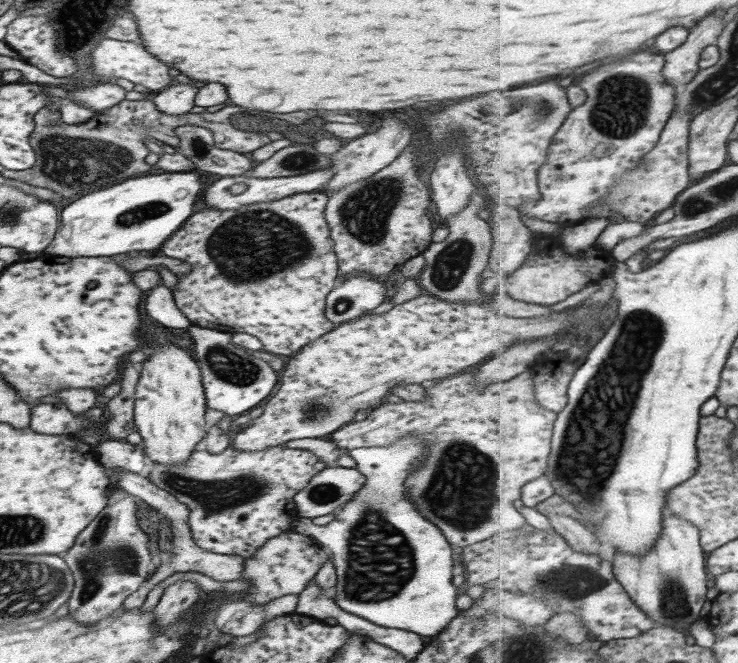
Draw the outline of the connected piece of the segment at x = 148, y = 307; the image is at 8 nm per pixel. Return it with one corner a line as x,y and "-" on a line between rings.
161,283
145,292
145,312
165,327
187,329
192,325
175,306
172,291

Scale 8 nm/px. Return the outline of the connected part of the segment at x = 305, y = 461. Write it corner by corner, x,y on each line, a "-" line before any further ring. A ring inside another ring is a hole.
285,445
272,446
265,450
236,450
228,446
219,454
209,454
205,450
193,450
189,458
179,465
152,463
147,472
147,480
157,488
172,494
189,509
188,524
190,539
205,552
215,554
238,554
243,559
254,555
268,538
290,530
290,522
295,516
293,508
287,514
285,506
321,469
326,466
309,450
291,448

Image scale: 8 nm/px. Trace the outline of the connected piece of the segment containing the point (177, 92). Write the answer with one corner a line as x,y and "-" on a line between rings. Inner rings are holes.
169,84
167,89
155,92
150,101
159,112
169,116
179,116
193,108
195,92
197,88
189,84
179,84
179,86

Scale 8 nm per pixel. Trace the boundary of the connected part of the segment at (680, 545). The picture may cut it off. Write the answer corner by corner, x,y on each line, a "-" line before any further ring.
669,506
663,508
663,516
661,538
642,557
618,551
615,556
615,574
619,574
619,582
623,582
629,598
643,612
647,613
649,618
653,618
657,626
667,626
667,628
675,628
675,630
687,633
694,622
705,619
703,608
709,603
705,598
709,592
709,584
707,584
708,555
701,544
701,529
695,526
694,520
675,515

